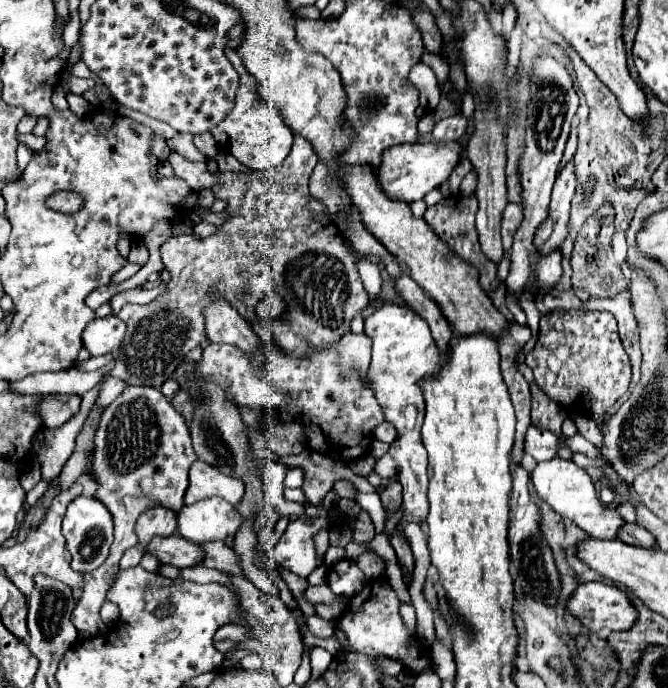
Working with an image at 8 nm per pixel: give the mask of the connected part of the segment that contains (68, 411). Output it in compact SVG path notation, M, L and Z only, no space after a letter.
M44 395L44 405L40 405L40 413L44 413L44 427L56 429L64 425L78 413L80 401L82 397L78 395Z

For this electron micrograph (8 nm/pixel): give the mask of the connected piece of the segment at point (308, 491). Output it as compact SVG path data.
M304 449L300 455L280 457L280 463L304 469L304 487L302 487L302 491L304 491L306 499L316 507L320 507L324 503L326 493L332 489L332 485L338 479L348 479L360 492L376 492L375 487L366 478L353 473L352 469L346 467L342 461L336 461L336 459L330 459L330 457L324 457L324 455L316 455L310 449Z

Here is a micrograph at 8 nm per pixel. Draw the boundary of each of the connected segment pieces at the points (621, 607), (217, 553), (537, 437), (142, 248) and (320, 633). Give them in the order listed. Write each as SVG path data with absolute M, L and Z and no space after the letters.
M582 583L566 609L596 633L628 631L638 619L638 611L626 593L606 583Z
M212 541L212 545L204 545L204 551L208 553L208 557L204 557L204 567L212 567L212 569L222 569L230 575L244 575L242 567L240 567L240 557L234 551L234 547L224 545L222 541Z
M530 425L526 433L524 451L530 453L536 461L548 461L558 455L558 437L552 431L542 431L534 425Z
M132 243L132 251L128 255L128 261L144 265L148 261L148 249L146 249L146 245L144 243Z
M312 615L312 617L308 619L308 627L310 627L310 631L312 631L316 637L330 637L330 635L334 635L334 627L332 627L328 621L320 619L318 615Z

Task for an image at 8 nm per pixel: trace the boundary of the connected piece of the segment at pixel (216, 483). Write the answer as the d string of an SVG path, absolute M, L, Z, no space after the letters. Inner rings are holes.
M198 459L190 467L190 487L184 503L194 505L196 501L208 497L222 497L228 503L238 505L244 497L244 483L240 481L240 477L224 475L218 467L212 467Z

